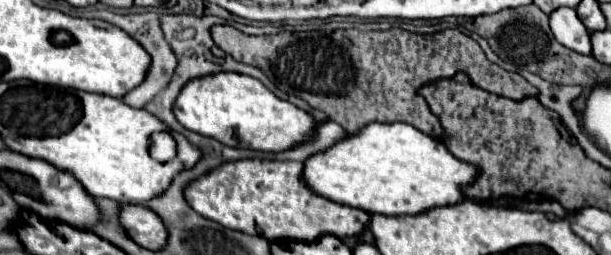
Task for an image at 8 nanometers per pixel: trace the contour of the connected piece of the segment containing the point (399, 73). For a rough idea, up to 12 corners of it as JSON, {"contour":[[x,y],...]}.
{"contour":[[210,29],[236,61],[348,133],[402,121],[442,139],[418,89],[464,71],[538,95],[456,29]]}

